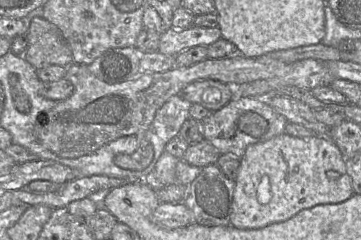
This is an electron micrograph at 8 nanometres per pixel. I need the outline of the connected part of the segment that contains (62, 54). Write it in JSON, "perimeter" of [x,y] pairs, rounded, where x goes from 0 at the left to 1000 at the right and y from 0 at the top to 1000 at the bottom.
{"perimeter":[[[122,71],[91,75],[75,142],[78,183],[64,238],[97,288],[141,271],[188,279],[202,263],[197,204],[166,125]]]}

